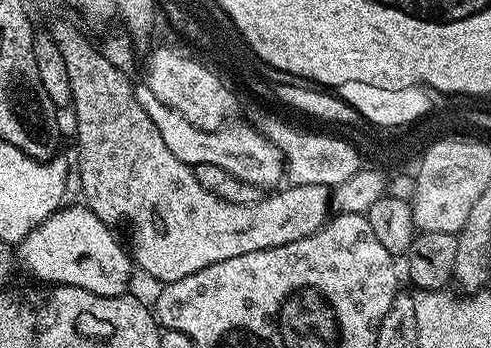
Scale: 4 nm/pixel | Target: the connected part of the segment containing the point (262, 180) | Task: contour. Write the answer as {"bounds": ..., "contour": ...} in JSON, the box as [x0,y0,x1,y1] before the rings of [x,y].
{"bounds":[134,82,286,190],"contour":[[[143,82],[138,83],[134,90],[136,99],[147,116],[151,118],[151,122],[155,124],[163,140],[166,141],[167,148],[179,160],[183,160],[184,163],[194,168],[203,164],[214,164],[216,167],[223,168],[224,171],[231,172],[244,183],[255,183],[263,190],[274,189],[282,183],[286,173],[282,153],[275,144],[259,133],[252,123],[241,122],[237,118],[214,130],[199,129],[188,123],[183,116],[179,115],[179,112],[175,112],[174,109],[157,100],[152,95],[151,88],[147,88]]]}

